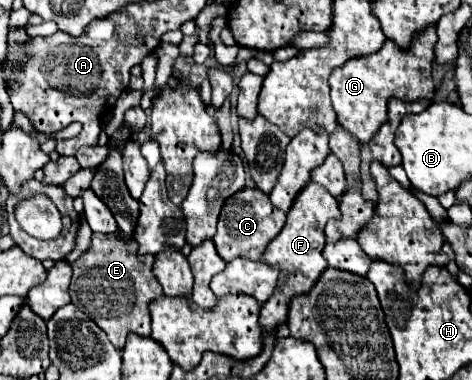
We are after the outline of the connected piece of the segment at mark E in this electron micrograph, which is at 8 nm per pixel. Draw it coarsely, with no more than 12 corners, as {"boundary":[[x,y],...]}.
{"boundary":[[92,234],[70,296],[122,350],[150,336],[154,256]]}

